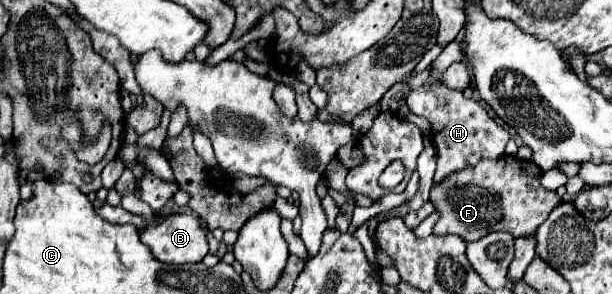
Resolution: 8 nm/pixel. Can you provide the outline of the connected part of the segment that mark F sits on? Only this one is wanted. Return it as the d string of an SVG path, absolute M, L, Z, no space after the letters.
M513 156L481 160L477 166L449 174L445 182L437 182L431 188L429 200L439 212L439 220L435 222L433 232L457 234L465 242L471 242L471 238L483 238L485 234L489 234L489 230L509 232L515 238L535 234L535 230L545 222L547 214L559 202L563 202L557 192L545 190L539 184L539 178L539 166Z

